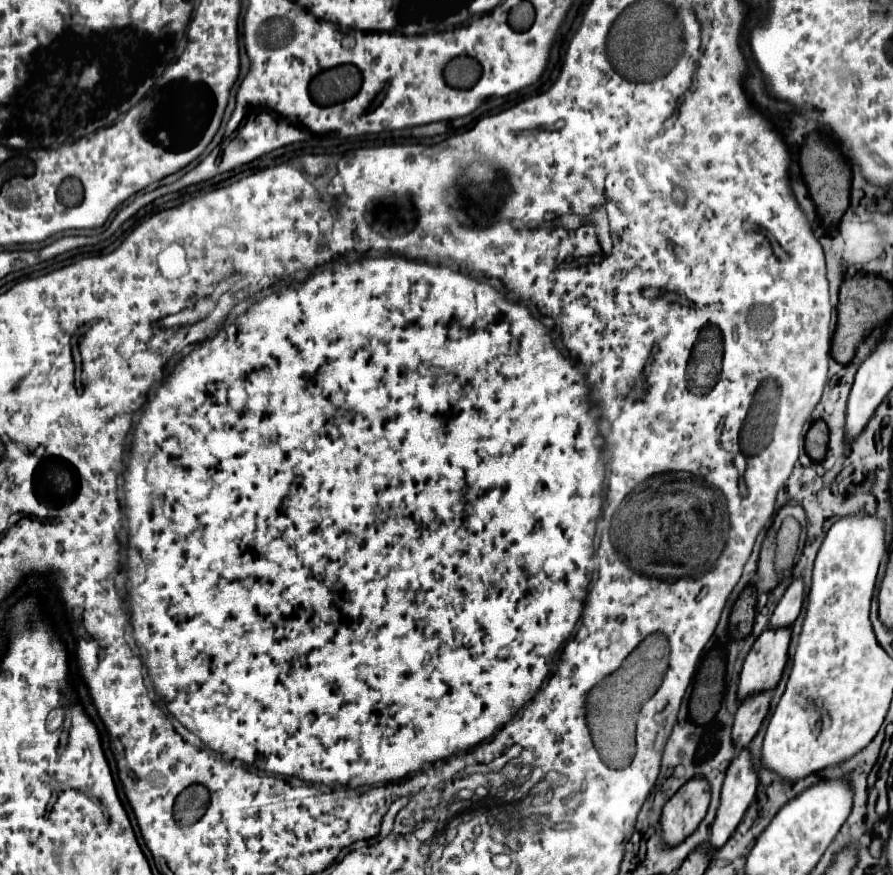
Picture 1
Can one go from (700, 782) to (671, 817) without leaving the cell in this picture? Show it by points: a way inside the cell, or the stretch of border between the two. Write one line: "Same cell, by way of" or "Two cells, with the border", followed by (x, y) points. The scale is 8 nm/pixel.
Same cell, by way of (685, 795)

